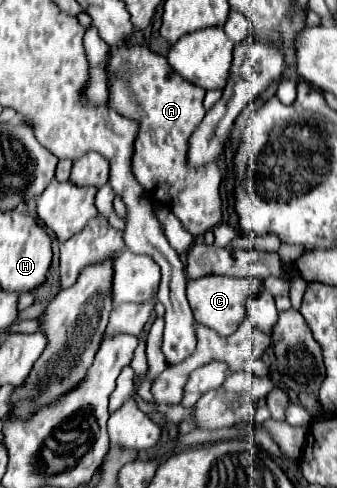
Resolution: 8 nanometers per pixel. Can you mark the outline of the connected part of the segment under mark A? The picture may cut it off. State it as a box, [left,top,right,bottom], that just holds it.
[104,42,222,236]

